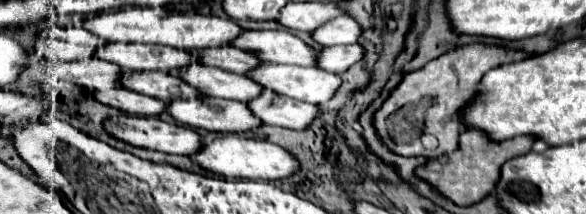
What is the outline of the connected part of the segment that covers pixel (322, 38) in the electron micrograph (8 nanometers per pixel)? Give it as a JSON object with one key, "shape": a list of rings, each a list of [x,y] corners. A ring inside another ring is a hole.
{"shape":[[[338,16],[330,22],[318,26],[312,32],[314,42],[320,46],[336,46],[336,44],[354,44],[360,38],[360,26],[350,16]]]}

